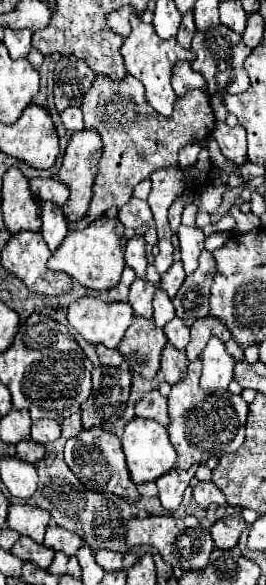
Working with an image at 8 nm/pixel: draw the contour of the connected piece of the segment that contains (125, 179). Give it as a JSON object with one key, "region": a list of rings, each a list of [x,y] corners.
{"region":[[[97,75],[91,89],[83,97],[81,111],[85,117],[85,127],[99,131],[103,139],[103,155],[99,161],[99,175],[93,185],[89,213],[81,223],[73,223],[73,229],[85,227],[113,205],[125,205],[137,183],[149,179],[155,169],[177,165],[177,155],[185,145],[201,143],[215,129],[215,115],[205,91],[189,89],[185,95],[177,97],[173,115],[163,117],[147,103],[141,81],[131,75],[125,75],[121,81]]]}

